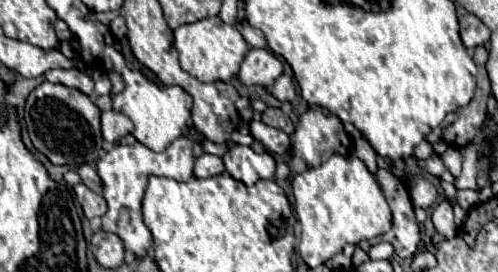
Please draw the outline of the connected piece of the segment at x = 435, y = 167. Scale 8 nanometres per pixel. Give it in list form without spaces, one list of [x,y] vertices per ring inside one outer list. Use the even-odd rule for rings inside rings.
[[[440,157],[438,159],[416,159],[416,163],[418,163],[418,167],[422,167],[422,169],[426,169],[428,173],[432,173],[434,177],[440,177],[444,173],[444,163],[440,161]]]

